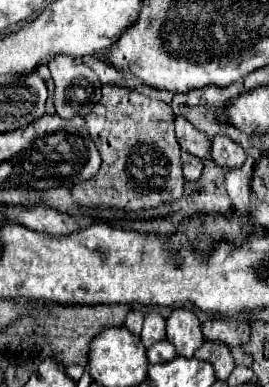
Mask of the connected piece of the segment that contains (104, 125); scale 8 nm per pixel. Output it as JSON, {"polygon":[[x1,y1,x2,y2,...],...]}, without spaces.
{"polygon":[[110,84,102,88,102,98,86,116,86,128,102,156,102,170,94,182,82,182,70,190,72,200,82,208,118,208,118,210,146,210,180,200,184,196,184,174,180,160,180,146,174,136,174,114,166,102,146,98,122,86]]}

